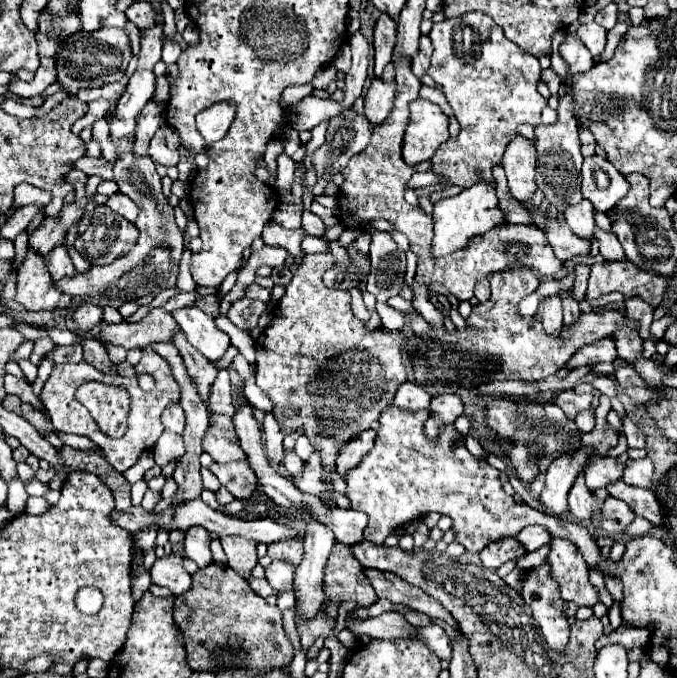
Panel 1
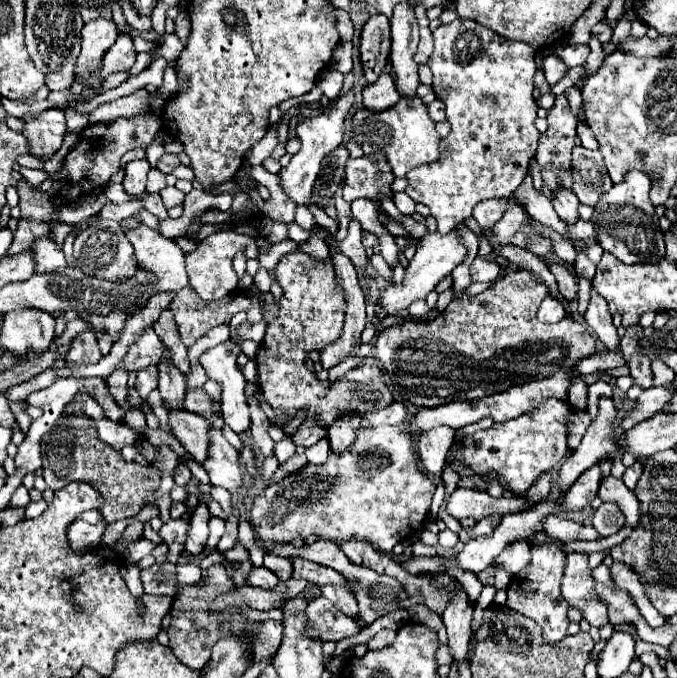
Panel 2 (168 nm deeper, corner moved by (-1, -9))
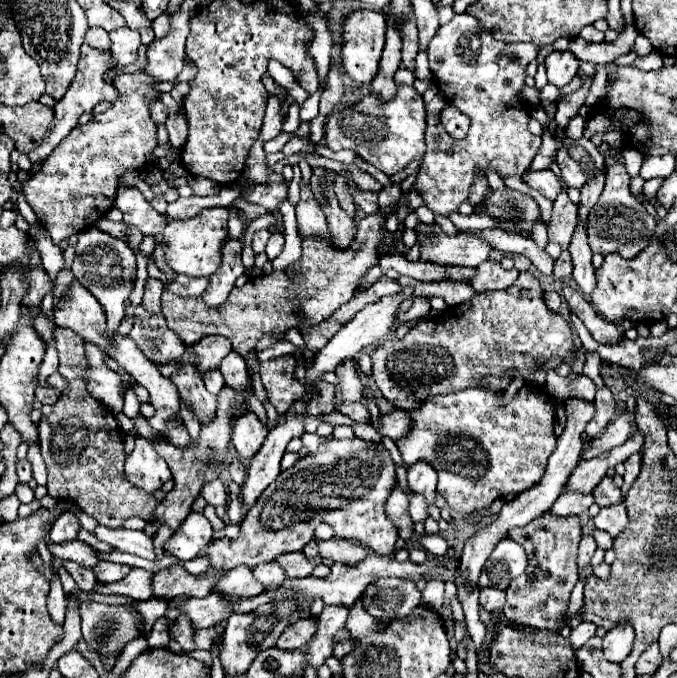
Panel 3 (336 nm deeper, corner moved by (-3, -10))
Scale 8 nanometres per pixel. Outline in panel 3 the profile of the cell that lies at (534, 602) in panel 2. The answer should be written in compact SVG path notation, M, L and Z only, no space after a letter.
M544 514L534 518L530 524L522 528L512 528L508 532L508 538L516 540L526 550L528 568L506 588L504 614L508 616L510 622L516 620L530 628L556 630L558 624L564 620L570 592L578 582L576 556L578 556L578 542L582 538L578 516Z

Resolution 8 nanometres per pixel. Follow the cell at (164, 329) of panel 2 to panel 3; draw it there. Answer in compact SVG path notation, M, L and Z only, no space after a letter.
M146 278L146 286L144 286L144 300L142 306L148 312L160 312L160 294L162 294L162 282L156 278Z

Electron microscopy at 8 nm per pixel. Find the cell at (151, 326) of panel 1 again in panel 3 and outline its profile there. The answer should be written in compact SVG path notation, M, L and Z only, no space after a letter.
M56 328L56 350L58 350L58 372L68 380L68 392L64 392L50 416L40 420L40 450L48 470L48 494L54 500L72 500L86 514L96 518L108 528L120 528L124 520L138 516L148 520L156 500L152 494L132 488L124 476L124 440L122 432L116 432L114 414L108 412L98 400L88 396L82 374L88 370L88 358L84 356L82 338L70 328Z

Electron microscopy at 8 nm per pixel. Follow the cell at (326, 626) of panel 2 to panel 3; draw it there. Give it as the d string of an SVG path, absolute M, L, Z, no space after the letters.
M310 618L306 620L298 620L292 626L288 626L280 638L276 640L276 648L278 650L300 650L306 642L310 642L310 638L316 634L316 624L312 624Z

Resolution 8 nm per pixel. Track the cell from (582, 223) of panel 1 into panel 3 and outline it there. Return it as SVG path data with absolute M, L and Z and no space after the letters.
M526 170L522 174L522 182L528 184L530 188L542 192L550 200L556 200L556 196L560 194L560 182L552 170L538 170L538 172Z

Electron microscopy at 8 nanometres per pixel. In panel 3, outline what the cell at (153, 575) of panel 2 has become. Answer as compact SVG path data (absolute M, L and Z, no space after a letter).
M132 568L120 582L112 584L96 584L92 588L96 594L114 594L114 596L126 596L132 600L148 600L152 594L152 572Z

